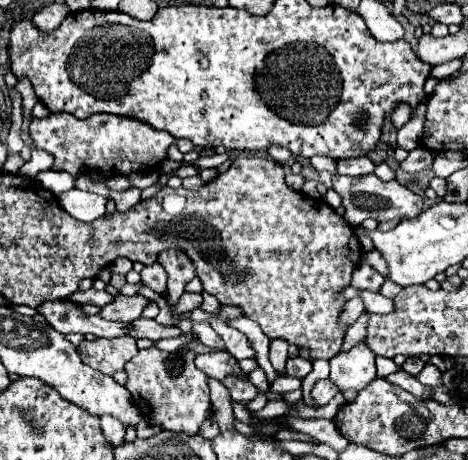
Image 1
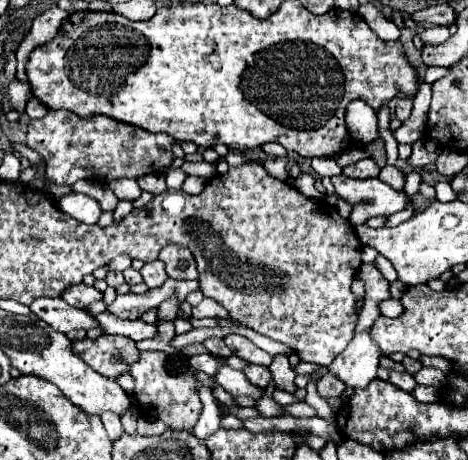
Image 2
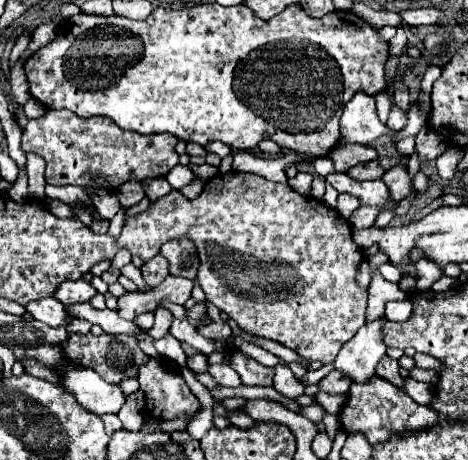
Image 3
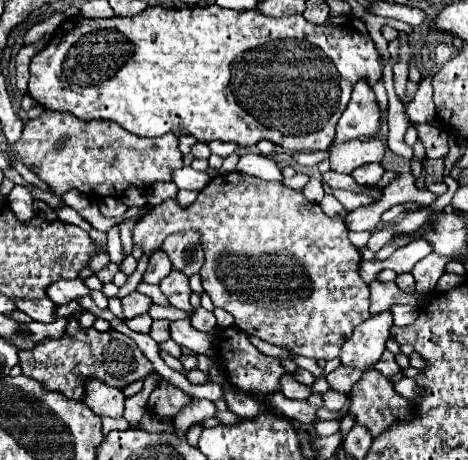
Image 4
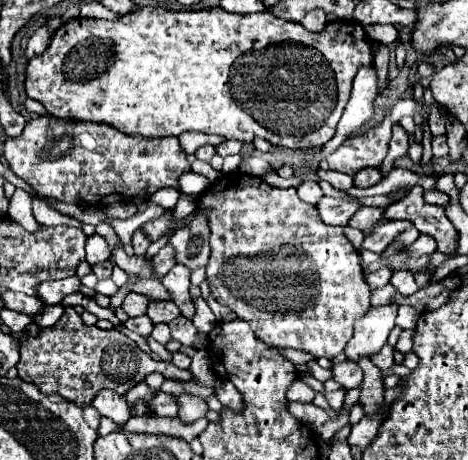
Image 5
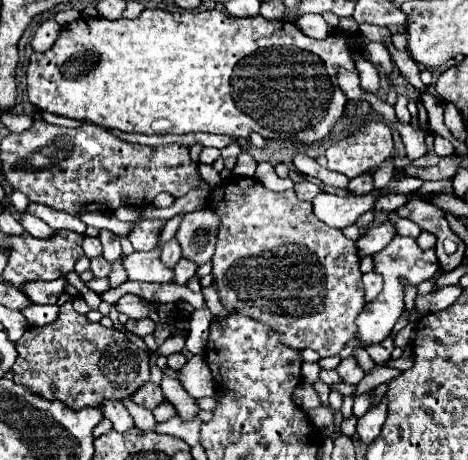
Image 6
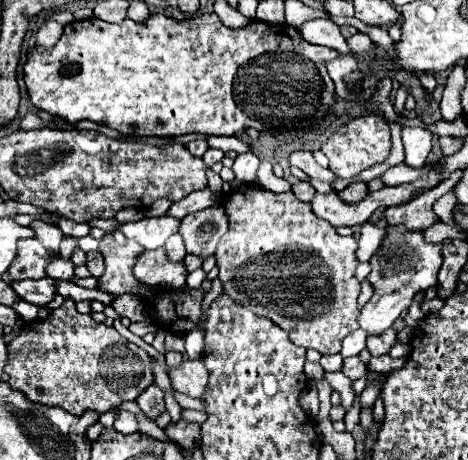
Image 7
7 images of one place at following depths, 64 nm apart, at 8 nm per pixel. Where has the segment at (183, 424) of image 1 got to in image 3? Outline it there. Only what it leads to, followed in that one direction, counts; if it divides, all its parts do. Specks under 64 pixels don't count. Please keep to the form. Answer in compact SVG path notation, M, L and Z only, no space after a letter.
M154 358L140 368L138 380L146 392L144 414L148 418L172 420L180 414L194 416L200 408L198 398L186 386L184 378L178 372L164 372Z

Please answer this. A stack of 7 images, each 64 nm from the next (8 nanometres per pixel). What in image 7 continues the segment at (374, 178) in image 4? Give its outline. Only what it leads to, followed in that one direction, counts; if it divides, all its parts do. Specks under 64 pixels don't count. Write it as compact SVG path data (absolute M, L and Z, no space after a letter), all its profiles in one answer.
M354 182L354 184L350 184L346 190L338 192L340 200L344 200L346 204L356 204L356 202L364 200L366 194L368 194L368 188L366 188L364 182Z

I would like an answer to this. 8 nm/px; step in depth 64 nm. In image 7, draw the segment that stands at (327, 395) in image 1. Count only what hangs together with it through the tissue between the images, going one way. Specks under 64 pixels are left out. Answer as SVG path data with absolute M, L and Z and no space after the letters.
M350 356L350 358L344 358L344 368L342 372L352 378L352 380L358 380L366 374L366 364L360 360L360 356Z

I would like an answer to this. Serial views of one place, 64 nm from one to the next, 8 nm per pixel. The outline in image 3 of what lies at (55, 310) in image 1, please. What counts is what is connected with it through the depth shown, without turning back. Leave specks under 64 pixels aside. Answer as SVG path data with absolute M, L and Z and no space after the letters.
M40 298L40 300L34 300L34 302L26 304L24 308L26 308L26 312L28 312L32 318L36 318L36 320L48 324L48 326L66 324L66 320L70 318L70 316L66 314L64 306L62 306L56 298Z

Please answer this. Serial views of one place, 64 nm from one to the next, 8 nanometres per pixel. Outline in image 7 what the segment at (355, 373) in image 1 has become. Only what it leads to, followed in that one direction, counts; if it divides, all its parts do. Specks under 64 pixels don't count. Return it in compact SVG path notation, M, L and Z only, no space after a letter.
M404 224L386 226L380 248L370 258L372 272L368 274L368 280L374 288L374 294L358 316L362 330L366 330L368 334L382 334L404 310L410 308L418 292L424 292L436 284L442 264L440 244L442 242L428 242L424 238L424 230L408 230Z

